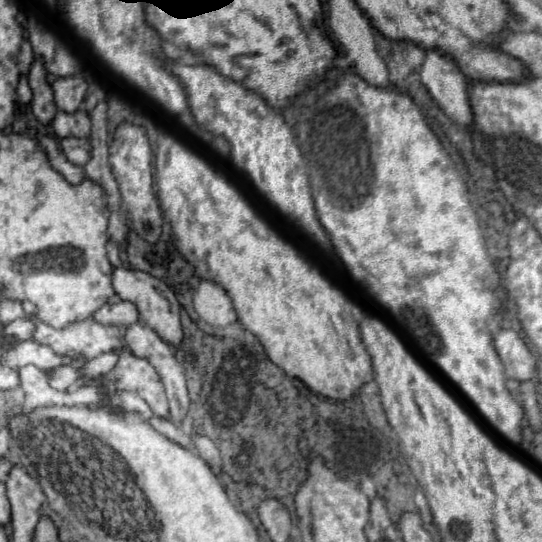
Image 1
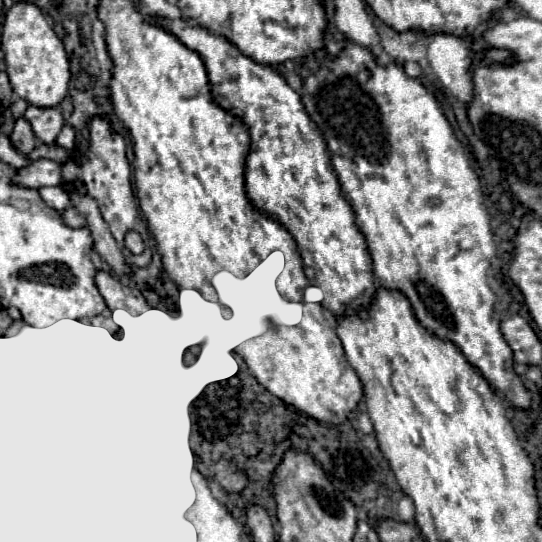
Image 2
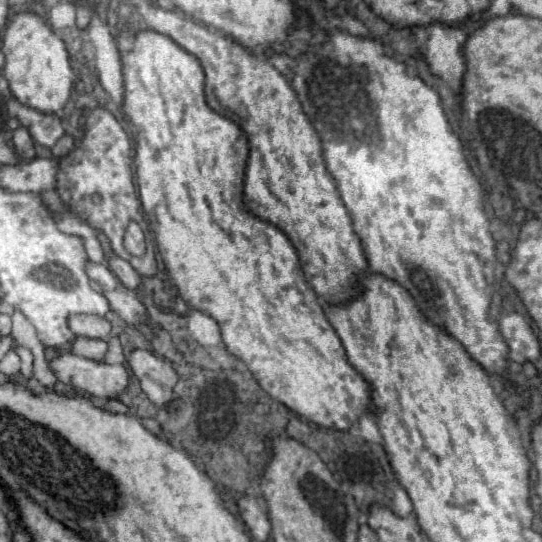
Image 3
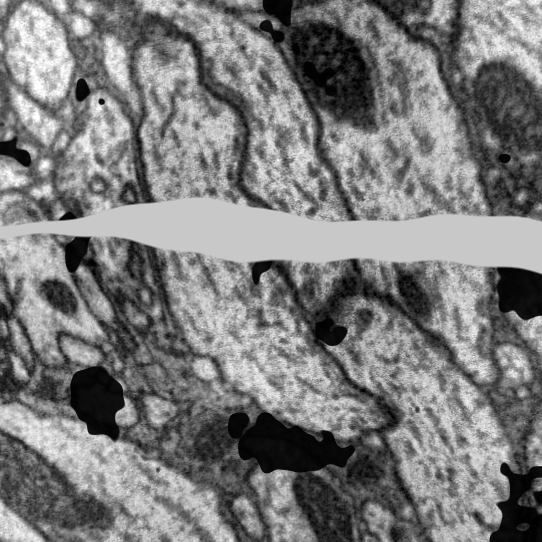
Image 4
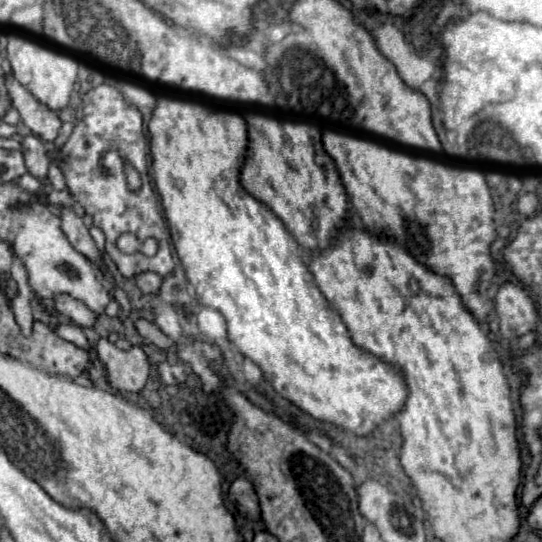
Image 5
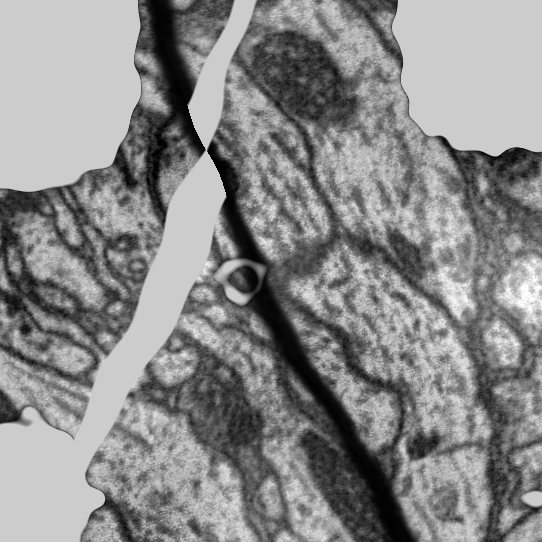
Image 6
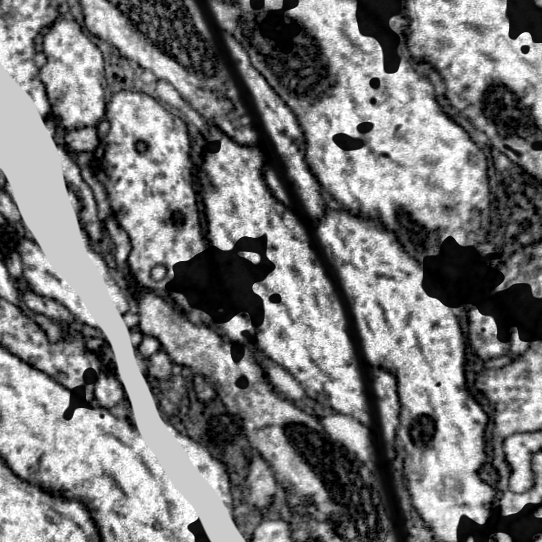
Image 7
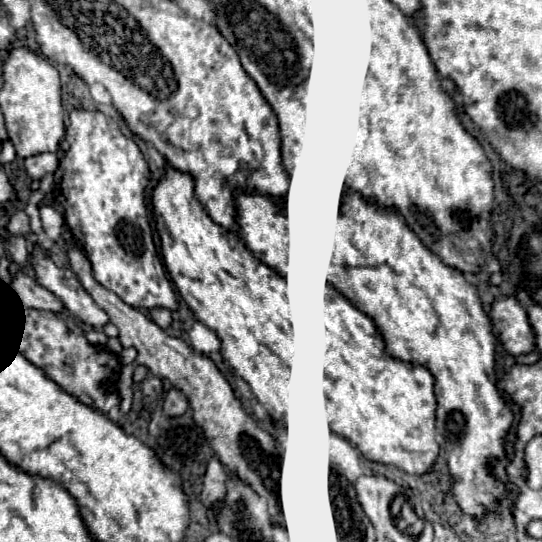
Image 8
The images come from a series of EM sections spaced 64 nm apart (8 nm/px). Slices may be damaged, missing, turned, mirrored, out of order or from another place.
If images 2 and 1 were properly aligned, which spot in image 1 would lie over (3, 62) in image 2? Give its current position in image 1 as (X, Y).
(26, 37)

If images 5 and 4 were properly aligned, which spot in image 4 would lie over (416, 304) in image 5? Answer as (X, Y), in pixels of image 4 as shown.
(411, 352)

